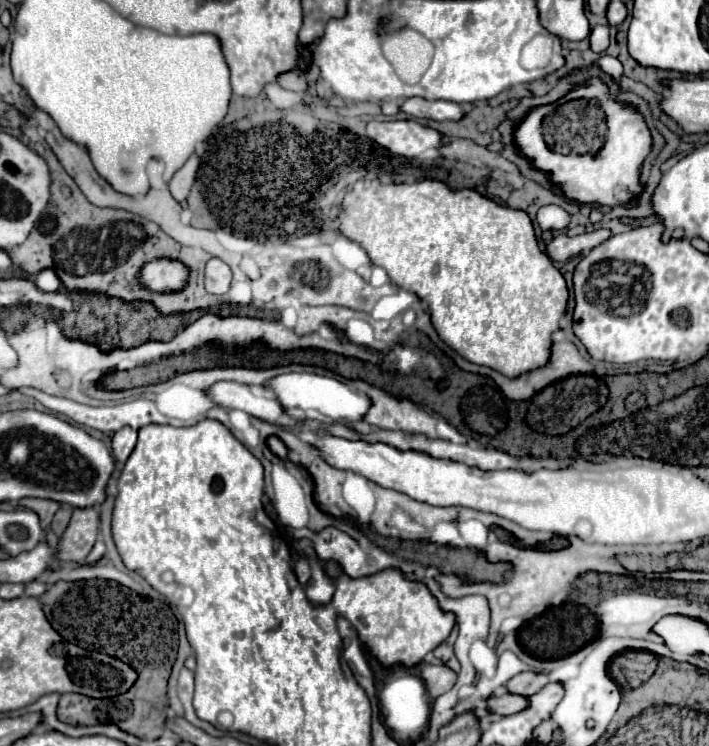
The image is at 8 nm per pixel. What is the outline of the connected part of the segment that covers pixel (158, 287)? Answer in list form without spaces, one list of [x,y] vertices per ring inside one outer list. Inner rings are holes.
[[[159,257],[159,261],[149,261],[147,265],[141,265],[137,279],[143,285],[143,289],[151,293],[179,293],[185,291],[189,285],[189,269],[181,261],[175,261],[173,257]]]

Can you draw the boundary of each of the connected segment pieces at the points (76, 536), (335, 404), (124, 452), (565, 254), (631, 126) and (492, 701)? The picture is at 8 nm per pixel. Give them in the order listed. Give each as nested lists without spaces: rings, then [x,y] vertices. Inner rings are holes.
[[[75,509],[65,535],[59,541],[59,559],[71,559],[83,563],[99,539],[99,511]]]
[[[285,373],[279,375],[275,379],[271,379],[269,387],[279,403],[283,405],[285,413],[293,419],[293,421],[303,421],[303,419],[315,419],[315,413],[325,415],[329,419],[347,419],[353,425],[361,421],[361,417],[367,413],[369,409],[369,399],[363,393],[357,393],[353,389],[349,389],[345,383],[331,379],[331,377],[321,377],[321,375],[313,375],[313,373]]]
[[[131,427],[119,429],[113,437],[113,457],[125,463],[127,457],[133,453],[135,445],[137,445],[137,431],[133,431]]]
[[[605,227],[595,229],[591,233],[577,235],[577,237],[569,237],[565,233],[559,233],[547,245],[547,255],[549,255],[551,261],[567,261],[567,259],[571,259],[575,255],[581,255],[581,253],[591,251],[595,245],[607,241],[609,237],[611,237],[611,231],[605,229]]]
[[[591,77],[589,81],[575,85],[569,93],[559,99],[554,104],[539,105],[529,109],[529,113],[521,119],[521,123],[515,125],[513,129],[513,143],[517,147],[517,153],[525,159],[529,159],[531,167],[537,171],[543,171],[551,183],[555,183],[567,199],[573,199],[577,203],[597,203],[605,207],[625,207],[631,209],[637,205],[645,185],[641,183],[641,167],[645,157],[651,153],[653,147],[653,137],[651,131],[645,123],[643,113],[633,105],[633,103],[619,103],[609,87],[599,79]],[[577,97],[587,97],[587,99],[597,99],[597,103],[603,107],[607,115],[607,137],[605,145],[597,155],[561,155],[553,153],[547,149],[541,133],[543,119],[550,115],[560,104],[577,99]]]
[[[495,693],[493,697],[487,699],[489,703],[489,711],[497,713],[497,715],[511,715],[511,713],[519,713],[519,709],[527,709],[529,699],[527,697],[519,697],[515,693]]]

